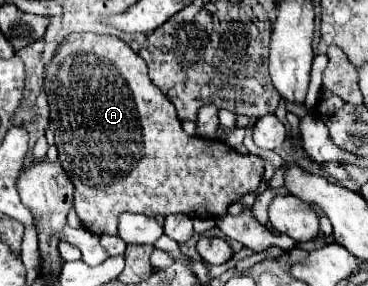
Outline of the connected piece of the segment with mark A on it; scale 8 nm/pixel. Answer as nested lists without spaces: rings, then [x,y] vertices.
[[[69,35],[51,61],[51,67],[47,67],[43,87],[55,129],[59,163],[75,185],[75,211],[83,227],[93,235],[117,235],[119,217],[125,211],[147,217],[182,213],[217,219],[227,215],[227,207],[241,195],[259,187],[263,159],[257,155],[241,155],[217,139],[187,137],[173,103],[151,83],[145,61],[113,35]]]

